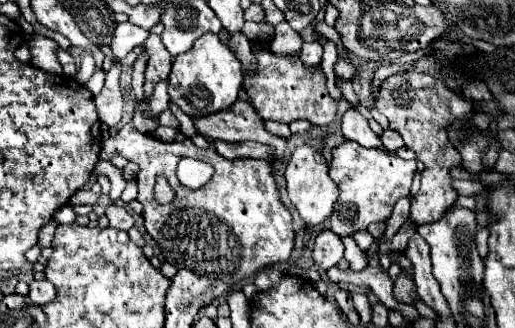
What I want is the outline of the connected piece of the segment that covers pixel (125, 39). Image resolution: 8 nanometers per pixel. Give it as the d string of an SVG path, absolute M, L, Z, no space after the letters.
M129 21L125 23L115 23L115 33L113 33L113 41L111 41L111 51L115 57L125 57L133 47L143 45L143 41L147 39L147 31L143 31L141 27L131 25Z

